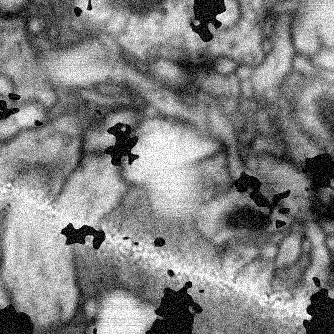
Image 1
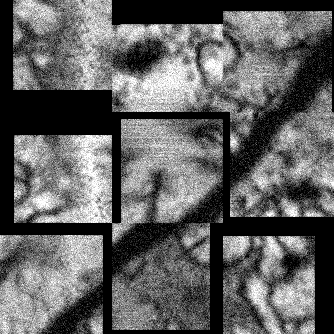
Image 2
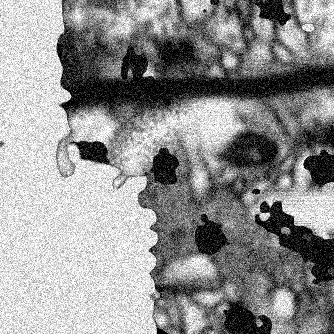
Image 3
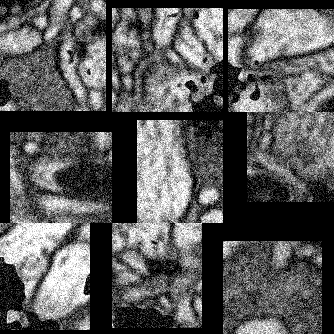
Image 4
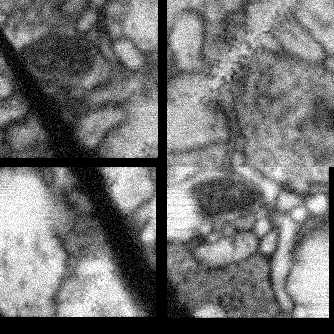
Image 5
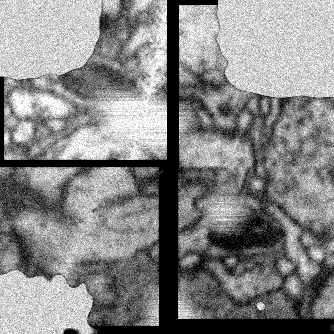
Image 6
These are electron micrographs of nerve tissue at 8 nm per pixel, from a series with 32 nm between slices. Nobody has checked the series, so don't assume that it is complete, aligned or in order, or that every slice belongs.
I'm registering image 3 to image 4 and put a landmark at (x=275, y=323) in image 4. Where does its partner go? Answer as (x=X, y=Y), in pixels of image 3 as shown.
(x=202, y=259)

